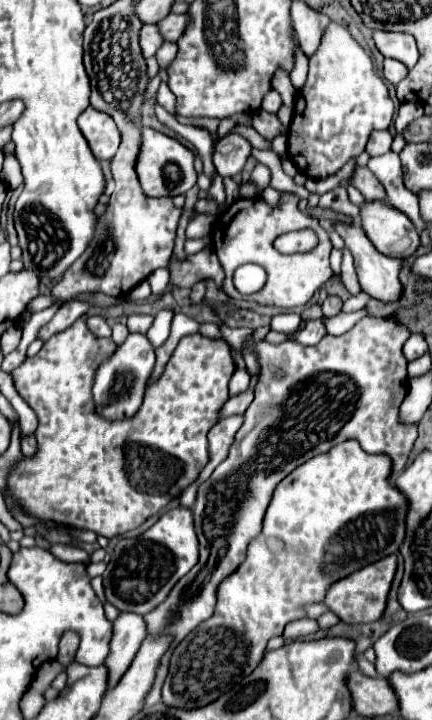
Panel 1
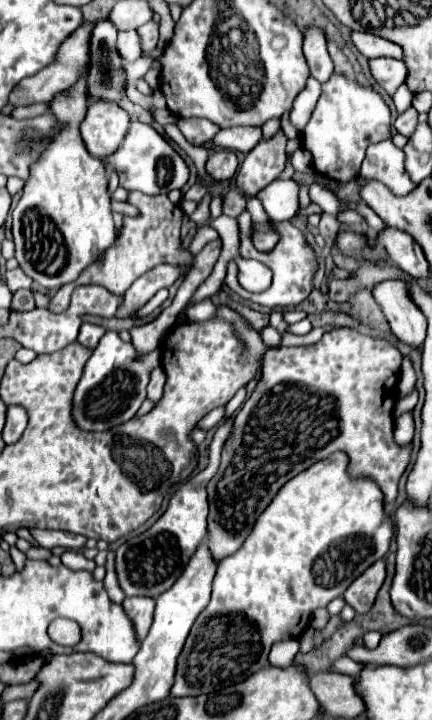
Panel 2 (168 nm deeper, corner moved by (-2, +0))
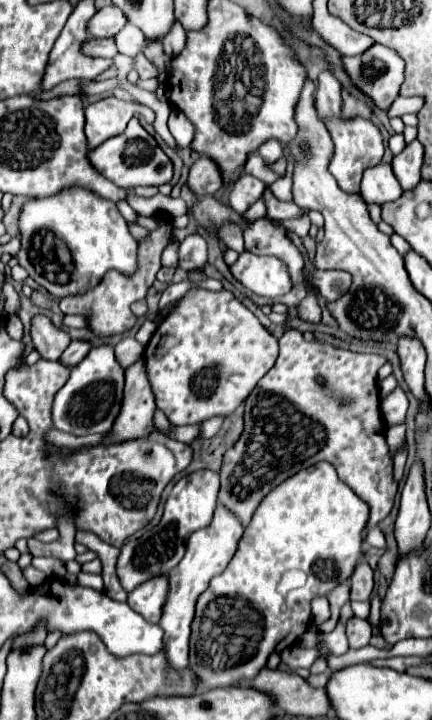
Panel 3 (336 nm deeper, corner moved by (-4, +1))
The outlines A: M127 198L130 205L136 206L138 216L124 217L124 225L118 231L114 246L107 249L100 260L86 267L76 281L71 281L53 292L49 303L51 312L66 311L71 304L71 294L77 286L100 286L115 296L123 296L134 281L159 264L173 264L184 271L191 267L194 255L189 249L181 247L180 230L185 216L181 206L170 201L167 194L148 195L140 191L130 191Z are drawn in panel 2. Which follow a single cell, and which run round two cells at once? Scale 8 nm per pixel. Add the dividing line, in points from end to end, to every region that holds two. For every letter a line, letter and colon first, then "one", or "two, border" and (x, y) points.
A: one

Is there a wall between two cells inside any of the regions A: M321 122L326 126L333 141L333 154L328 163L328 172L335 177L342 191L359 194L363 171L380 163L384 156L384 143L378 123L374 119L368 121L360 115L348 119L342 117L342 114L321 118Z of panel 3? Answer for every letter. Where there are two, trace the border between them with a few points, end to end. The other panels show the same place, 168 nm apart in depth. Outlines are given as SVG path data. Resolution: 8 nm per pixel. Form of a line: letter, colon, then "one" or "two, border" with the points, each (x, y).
A: one

